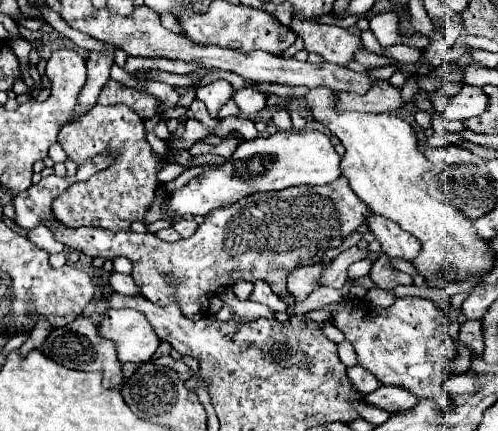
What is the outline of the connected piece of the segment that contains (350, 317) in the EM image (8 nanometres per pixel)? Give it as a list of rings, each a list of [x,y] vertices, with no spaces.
[[[401,297],[389,309],[377,309],[365,301],[351,311],[343,307],[331,315],[331,323],[353,343],[359,365],[371,371],[381,385],[399,385],[417,399],[435,399],[437,409],[447,413],[453,409],[451,399],[443,391],[445,365],[455,357],[455,343],[447,343],[449,315],[437,303],[421,297]]]

